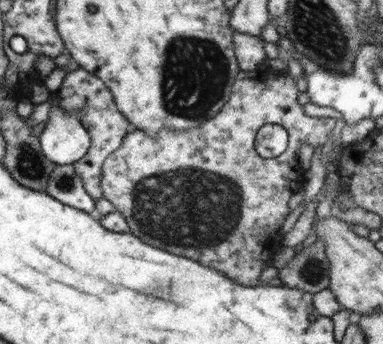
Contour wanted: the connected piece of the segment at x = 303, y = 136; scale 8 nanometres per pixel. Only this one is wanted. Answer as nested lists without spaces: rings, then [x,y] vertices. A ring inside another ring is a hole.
[[[241,72],[237,73],[235,82],[231,89],[230,98],[227,104],[223,106],[221,112],[217,116],[206,120],[202,125],[190,128],[184,131],[174,131],[173,129],[163,129],[156,137],[148,135],[146,132],[135,129],[130,132],[121,146],[115,152],[109,154],[106,161],[102,164],[100,187],[102,190],[102,198],[106,198],[113,206],[114,210],[120,212],[127,221],[132,235],[138,236],[143,242],[149,243],[150,246],[158,247],[171,254],[179,254],[185,258],[191,258],[197,262],[201,262],[203,266],[209,266],[213,270],[218,270],[221,274],[226,274],[231,280],[242,284],[243,286],[257,286],[261,283],[259,276],[261,272],[267,268],[267,264],[273,261],[276,254],[280,252],[283,239],[281,227],[285,222],[286,216],[291,212],[289,210],[289,198],[295,192],[304,187],[305,172],[301,171],[298,162],[299,148],[302,144],[311,144],[314,148],[318,145],[323,145],[327,142],[327,134],[329,134],[334,126],[335,119],[330,118],[315,118],[311,115],[305,115],[303,107],[298,104],[297,82],[293,81],[289,73],[280,73],[269,76],[265,72]],[[264,124],[280,124],[288,132],[287,148],[275,158],[263,158],[255,148],[256,134],[259,128]]]

